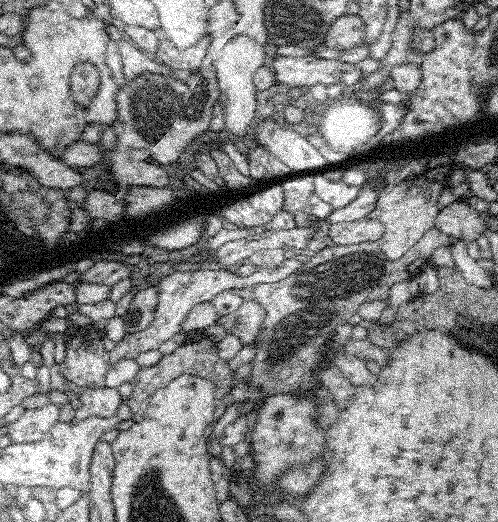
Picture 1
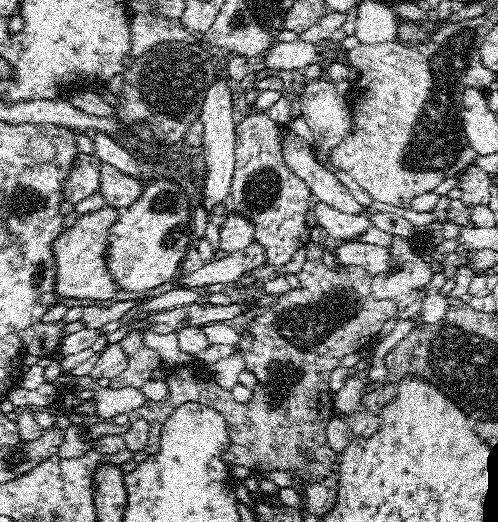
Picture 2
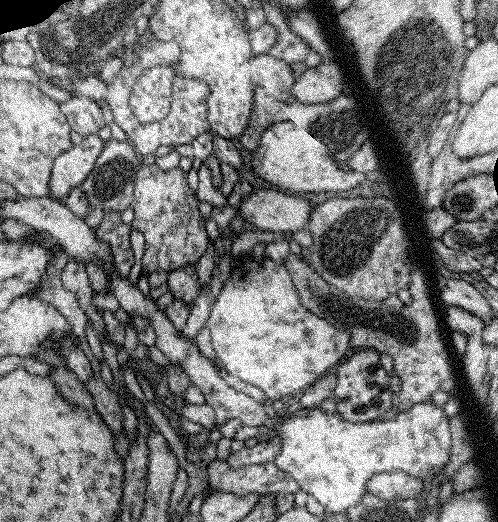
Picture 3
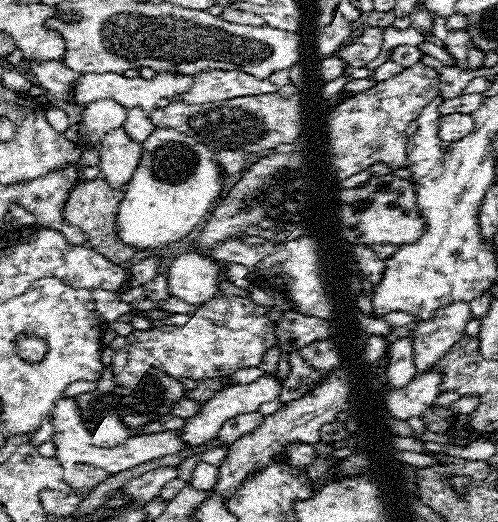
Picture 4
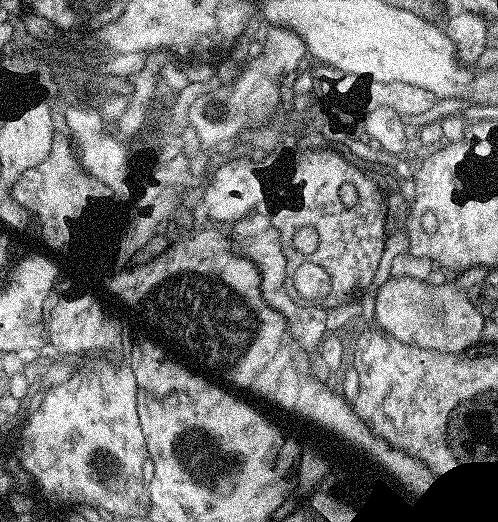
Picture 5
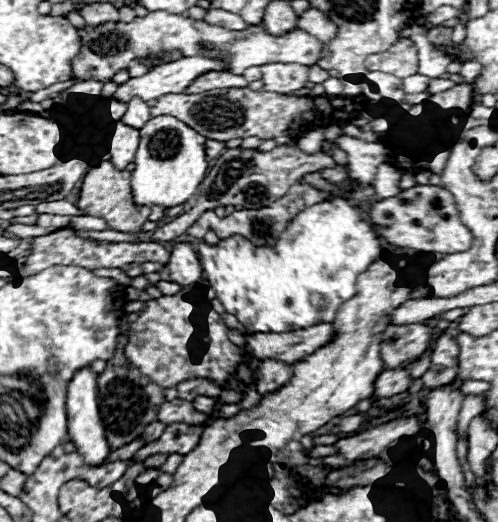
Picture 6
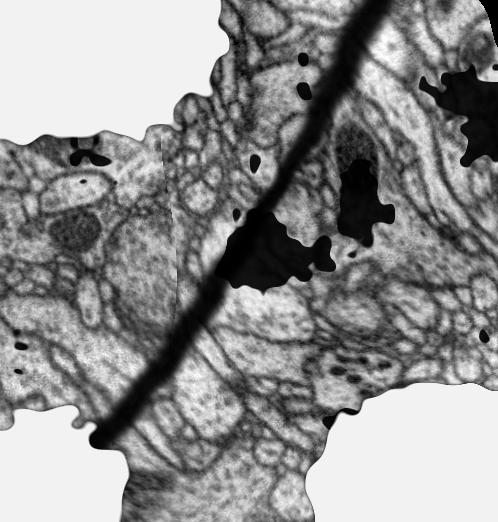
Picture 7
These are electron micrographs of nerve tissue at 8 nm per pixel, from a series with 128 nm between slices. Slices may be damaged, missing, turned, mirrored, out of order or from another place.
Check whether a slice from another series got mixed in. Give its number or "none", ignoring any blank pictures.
5

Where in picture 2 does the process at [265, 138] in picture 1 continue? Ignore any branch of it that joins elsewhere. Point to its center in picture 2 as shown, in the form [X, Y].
[328, 189]

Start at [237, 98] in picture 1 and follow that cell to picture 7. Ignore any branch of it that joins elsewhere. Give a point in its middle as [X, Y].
[196, 197]

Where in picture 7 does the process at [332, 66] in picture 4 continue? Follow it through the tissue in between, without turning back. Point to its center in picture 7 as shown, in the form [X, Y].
[484, 290]

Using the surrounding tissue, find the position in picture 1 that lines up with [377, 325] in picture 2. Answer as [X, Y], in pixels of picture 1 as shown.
[389, 291]

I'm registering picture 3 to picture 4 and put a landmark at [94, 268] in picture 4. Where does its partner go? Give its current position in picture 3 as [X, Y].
[236, 121]

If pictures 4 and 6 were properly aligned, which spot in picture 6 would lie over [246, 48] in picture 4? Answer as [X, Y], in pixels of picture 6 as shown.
[219, 43]

